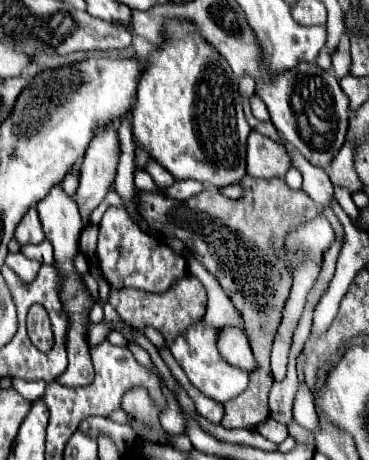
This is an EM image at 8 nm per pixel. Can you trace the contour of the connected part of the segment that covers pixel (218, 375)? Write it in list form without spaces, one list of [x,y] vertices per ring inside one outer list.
[[[197,320],[173,340],[170,350],[195,388],[199,388],[205,396],[217,402],[227,402],[247,388],[249,374],[237,366],[227,364],[221,358],[217,350],[217,340],[219,340],[219,328],[205,324],[205,320]]]

